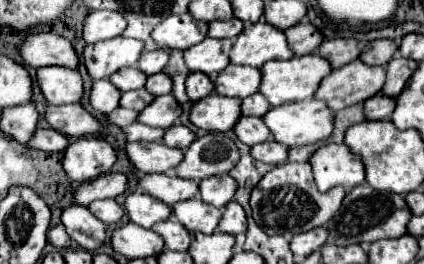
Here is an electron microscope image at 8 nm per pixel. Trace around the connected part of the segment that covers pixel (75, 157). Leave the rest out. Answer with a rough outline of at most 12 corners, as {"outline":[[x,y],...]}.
{"outline":[[95,137],[63,153],[69,179],[85,183],[109,173],[113,147]]}

